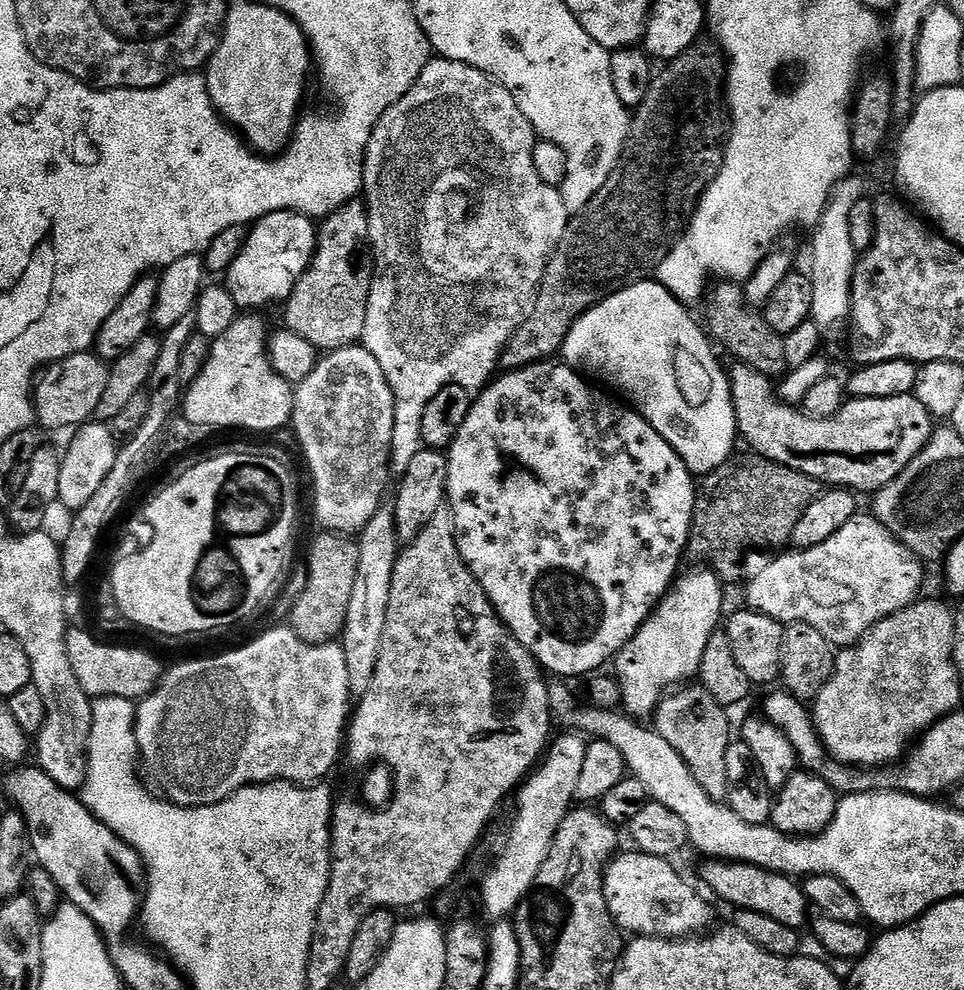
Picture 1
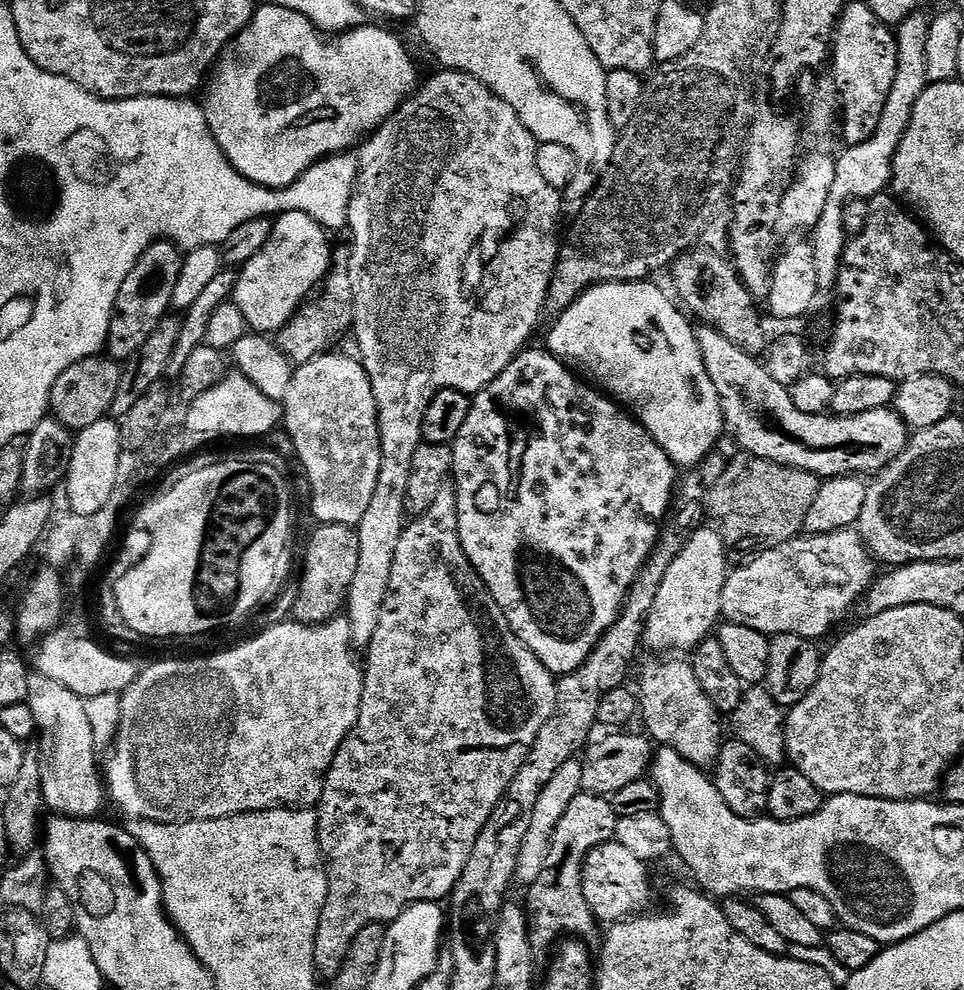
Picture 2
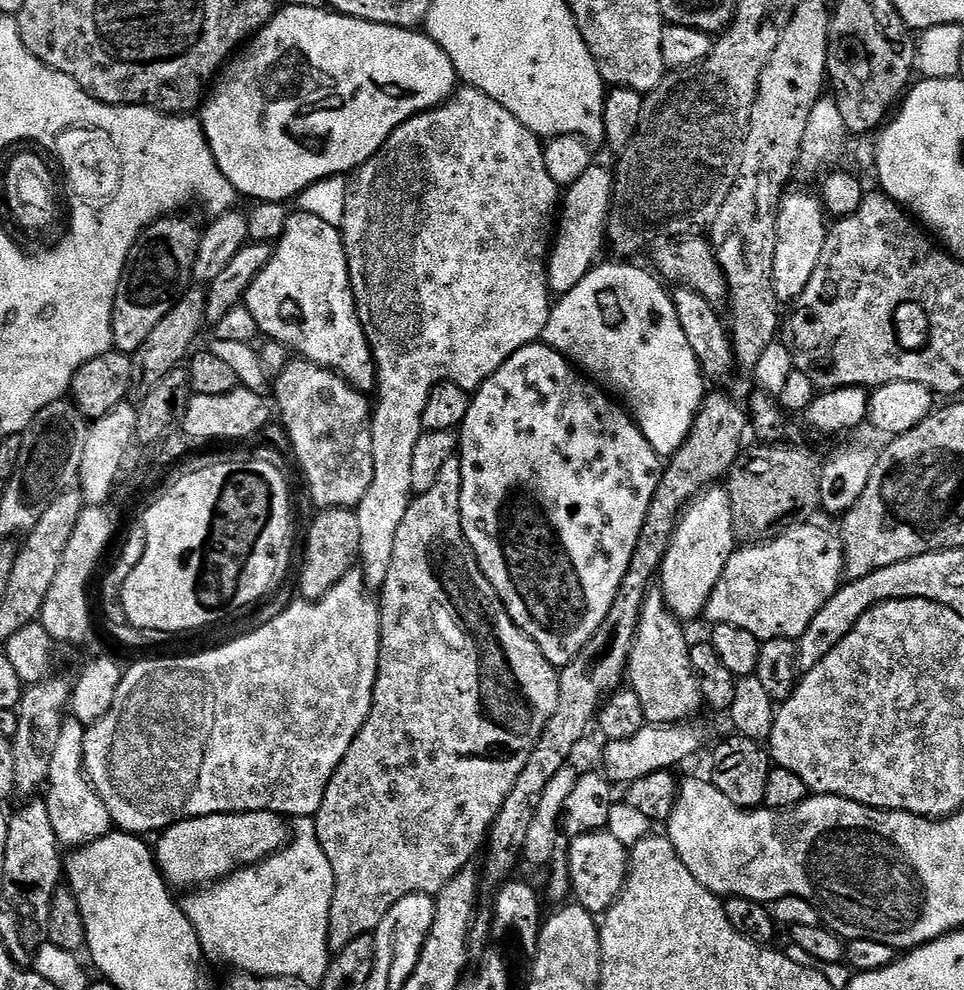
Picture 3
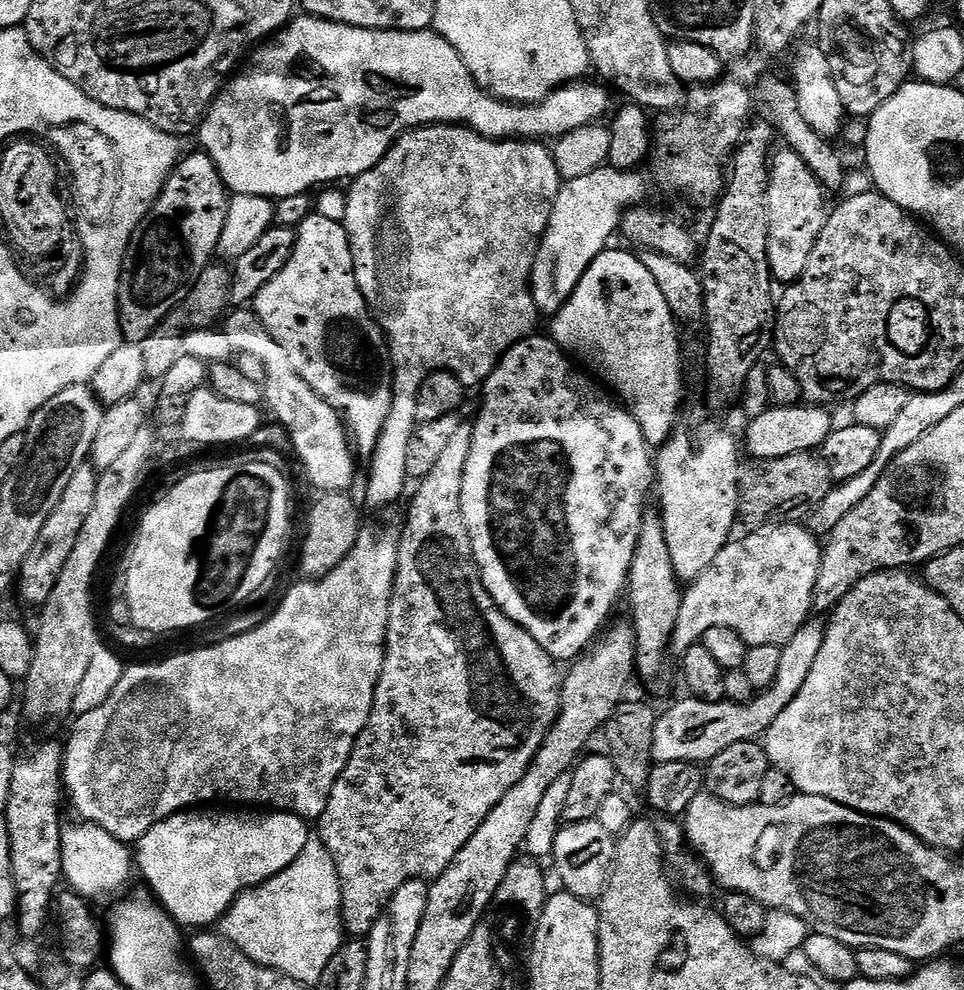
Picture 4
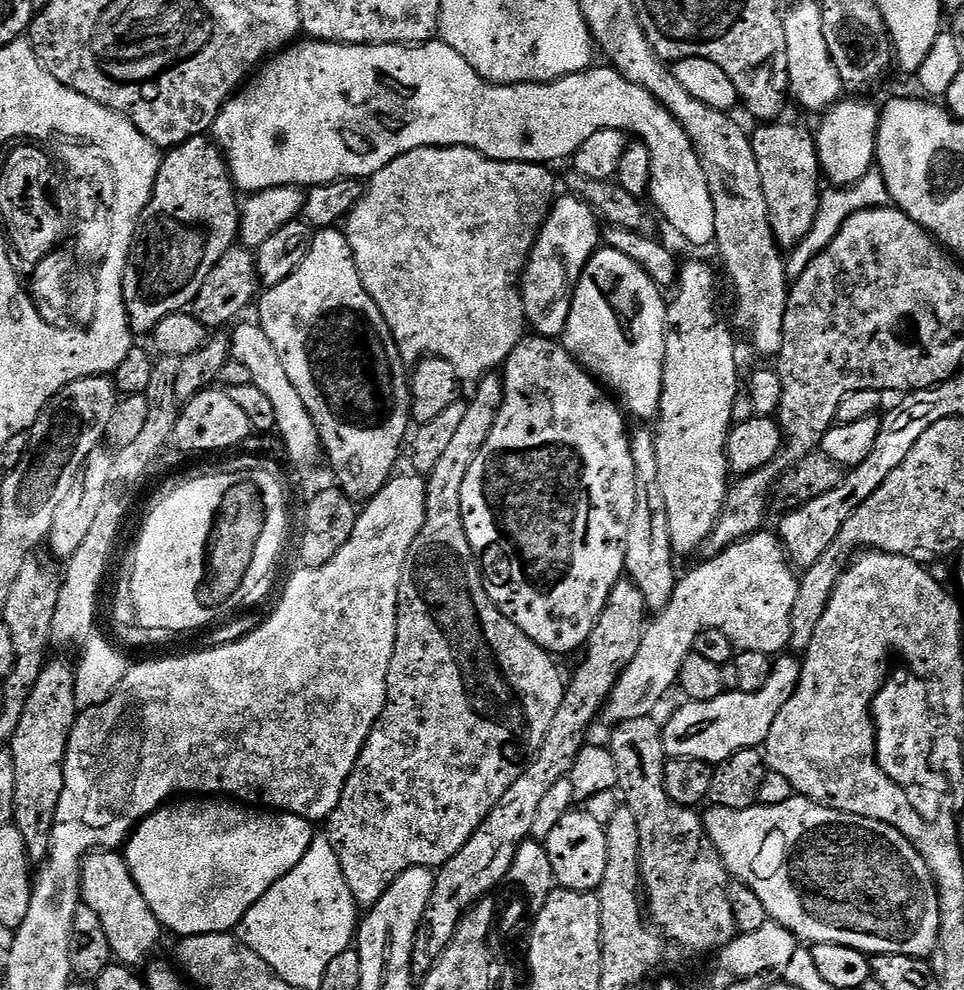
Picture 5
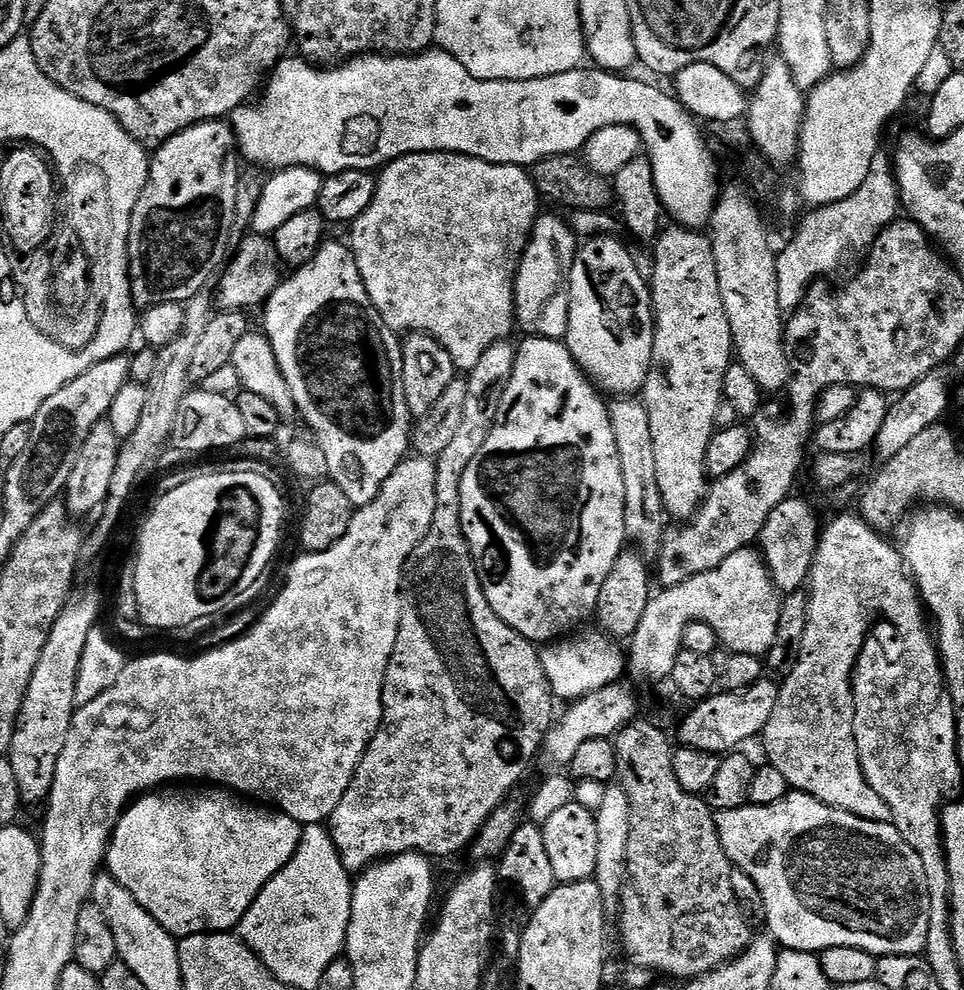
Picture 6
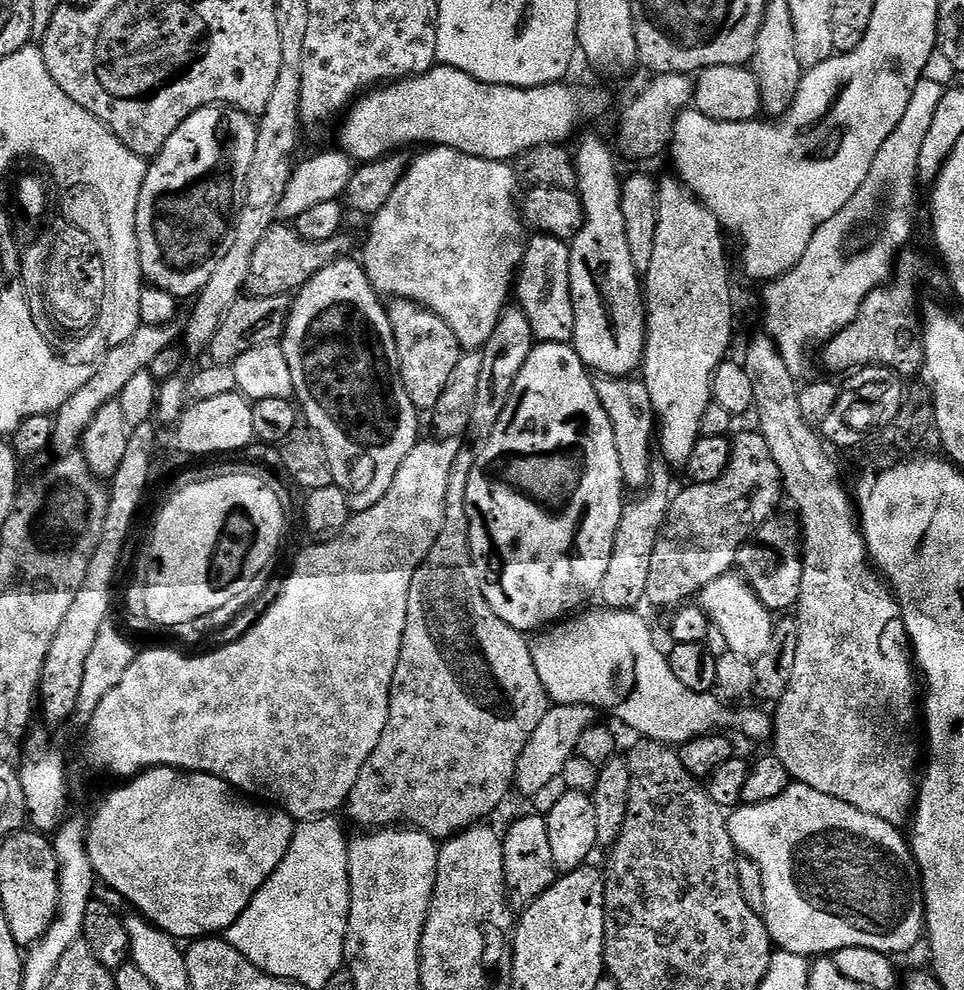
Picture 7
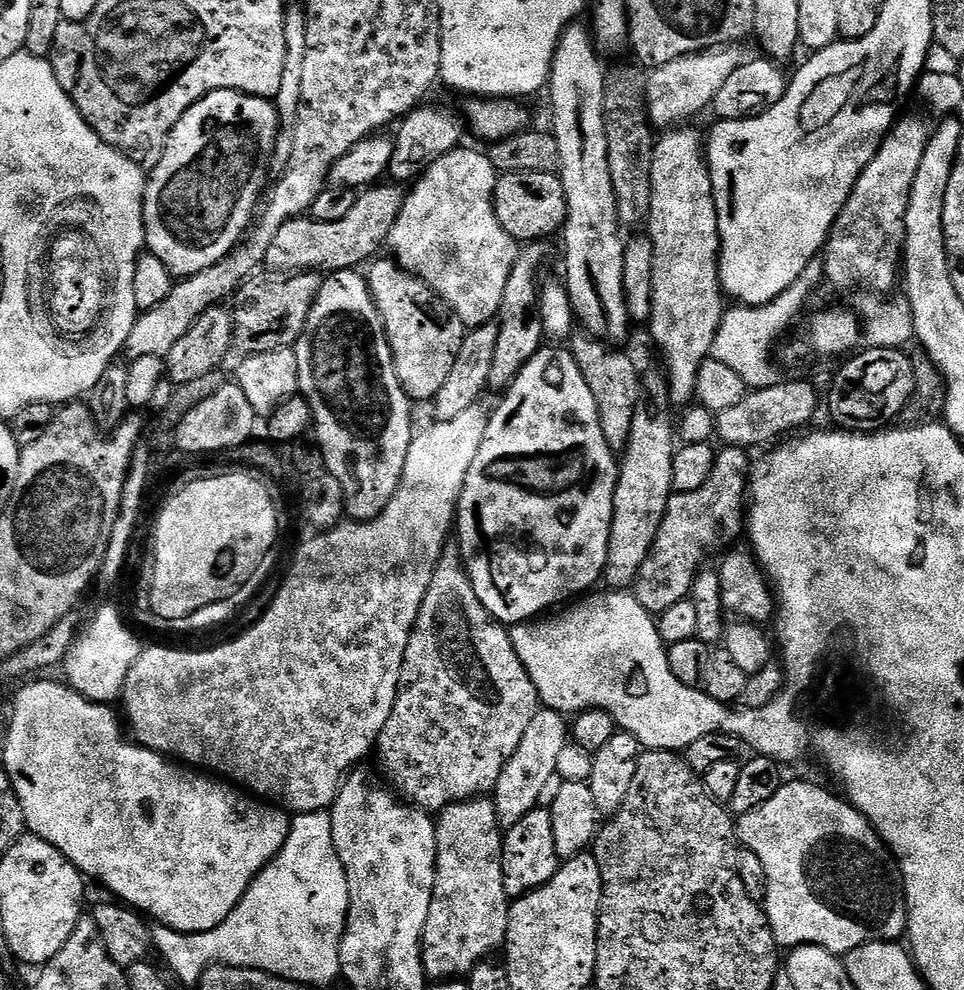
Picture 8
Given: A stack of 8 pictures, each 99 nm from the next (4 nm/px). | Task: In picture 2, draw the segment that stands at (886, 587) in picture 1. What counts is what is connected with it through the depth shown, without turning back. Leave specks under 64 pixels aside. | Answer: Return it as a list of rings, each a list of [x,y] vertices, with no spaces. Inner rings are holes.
[[[843,528],[837,532],[818,534],[817,536],[801,534],[795,536],[793,540],[786,542],[782,546],[778,546],[777,548],[765,548],[759,554],[753,556],[756,557],[754,557],[749,564],[744,564],[741,568],[733,567],[731,571],[729,571],[728,577],[726,578],[726,586],[722,590],[722,616],[727,623],[750,626],[752,630],[758,630],[763,636],[769,638],[777,636],[778,634],[798,634],[807,640],[820,642],[820,639],[851,610],[852,603],[854,603],[859,596],[861,599],[861,597],[867,593],[868,589],[872,587],[872,581],[875,580],[878,575],[877,561],[874,559],[872,553],[868,551],[868,545],[865,544],[863,538],[860,537],[859,531],[853,530],[852,528]]]

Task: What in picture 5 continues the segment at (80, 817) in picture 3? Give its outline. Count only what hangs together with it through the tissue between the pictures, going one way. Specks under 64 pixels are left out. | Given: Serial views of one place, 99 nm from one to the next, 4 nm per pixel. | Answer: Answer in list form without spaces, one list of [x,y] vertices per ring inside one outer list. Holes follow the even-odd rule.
[[[93,850],[84,857],[80,866],[80,899],[102,921],[113,957],[129,966],[143,965],[144,955],[154,951],[160,940],[162,925],[150,910],[146,898],[142,898],[142,890],[138,890],[130,874],[128,861],[119,851]]]

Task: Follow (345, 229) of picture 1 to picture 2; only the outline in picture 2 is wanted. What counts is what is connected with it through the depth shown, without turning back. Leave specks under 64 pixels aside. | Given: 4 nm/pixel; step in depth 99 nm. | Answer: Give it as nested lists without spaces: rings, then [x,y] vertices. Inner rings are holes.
[[[337,247],[334,252],[334,263],[327,276],[324,277],[318,294],[313,295],[300,311],[290,318],[290,322],[275,333],[274,339],[279,348],[286,353],[293,365],[299,366],[310,362],[315,356],[331,353],[332,348],[344,335],[349,335],[356,303],[354,302],[354,286],[350,284],[350,270],[348,269],[347,247]]]

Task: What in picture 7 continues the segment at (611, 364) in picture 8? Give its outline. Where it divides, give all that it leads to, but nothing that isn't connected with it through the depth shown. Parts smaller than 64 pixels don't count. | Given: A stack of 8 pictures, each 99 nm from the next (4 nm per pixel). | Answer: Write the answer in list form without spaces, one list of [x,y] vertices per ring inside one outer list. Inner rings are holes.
[[[632,376],[595,377],[598,402],[614,426],[614,446],[618,446],[618,462],[622,465],[624,483],[629,489],[644,490],[649,487],[654,463],[654,437],[658,432],[656,411],[650,402],[650,390],[646,390],[643,379]]]

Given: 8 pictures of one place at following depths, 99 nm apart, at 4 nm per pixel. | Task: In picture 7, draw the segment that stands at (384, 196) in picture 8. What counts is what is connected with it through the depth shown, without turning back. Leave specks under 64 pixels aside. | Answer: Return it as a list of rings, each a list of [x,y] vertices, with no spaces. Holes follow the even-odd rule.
[[[277,222],[270,230],[266,230],[266,238],[258,242],[258,250],[254,250],[254,258],[250,258],[250,274],[248,275],[247,291],[254,296],[288,296],[304,287],[318,270],[332,264],[345,255],[348,248],[347,235],[341,234],[324,242],[310,242],[297,234],[295,227],[288,222]]]

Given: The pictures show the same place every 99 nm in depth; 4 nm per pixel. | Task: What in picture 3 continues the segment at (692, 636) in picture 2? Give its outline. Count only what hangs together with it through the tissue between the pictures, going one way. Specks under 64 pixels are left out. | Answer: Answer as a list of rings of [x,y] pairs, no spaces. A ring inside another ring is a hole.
[[[727,487],[705,488],[681,512],[672,541],[660,567],[658,588],[664,594],[668,611],[672,612],[677,620],[699,621],[703,617],[704,607],[710,602],[710,594],[714,592],[714,586],[722,576],[722,570],[726,570],[726,562],[730,562],[732,553],[737,547],[738,541]]]

